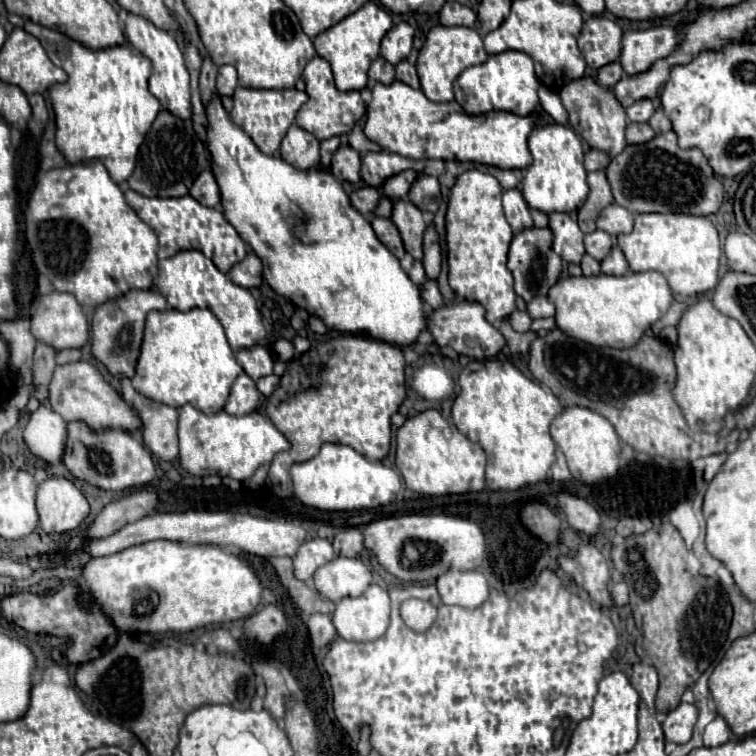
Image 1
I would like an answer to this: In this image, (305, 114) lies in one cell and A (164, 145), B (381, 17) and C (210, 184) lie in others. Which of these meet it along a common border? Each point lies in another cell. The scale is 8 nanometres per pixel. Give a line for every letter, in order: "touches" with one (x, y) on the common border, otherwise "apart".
A: apart
B: touches (333, 75)
C: apart

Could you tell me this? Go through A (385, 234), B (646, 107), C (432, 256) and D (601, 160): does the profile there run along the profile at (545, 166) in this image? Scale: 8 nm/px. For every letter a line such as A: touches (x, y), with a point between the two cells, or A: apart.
A: apart
B: apart
C: apart
D: touches (583, 162)

